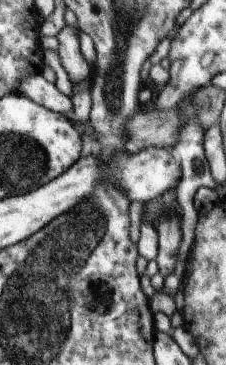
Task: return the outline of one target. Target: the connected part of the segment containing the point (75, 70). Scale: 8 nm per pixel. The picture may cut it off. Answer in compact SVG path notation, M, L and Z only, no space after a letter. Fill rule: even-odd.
M66 24L56 36L58 38L58 55L73 84L92 78L92 68L87 64L80 51L80 38L75 25Z

